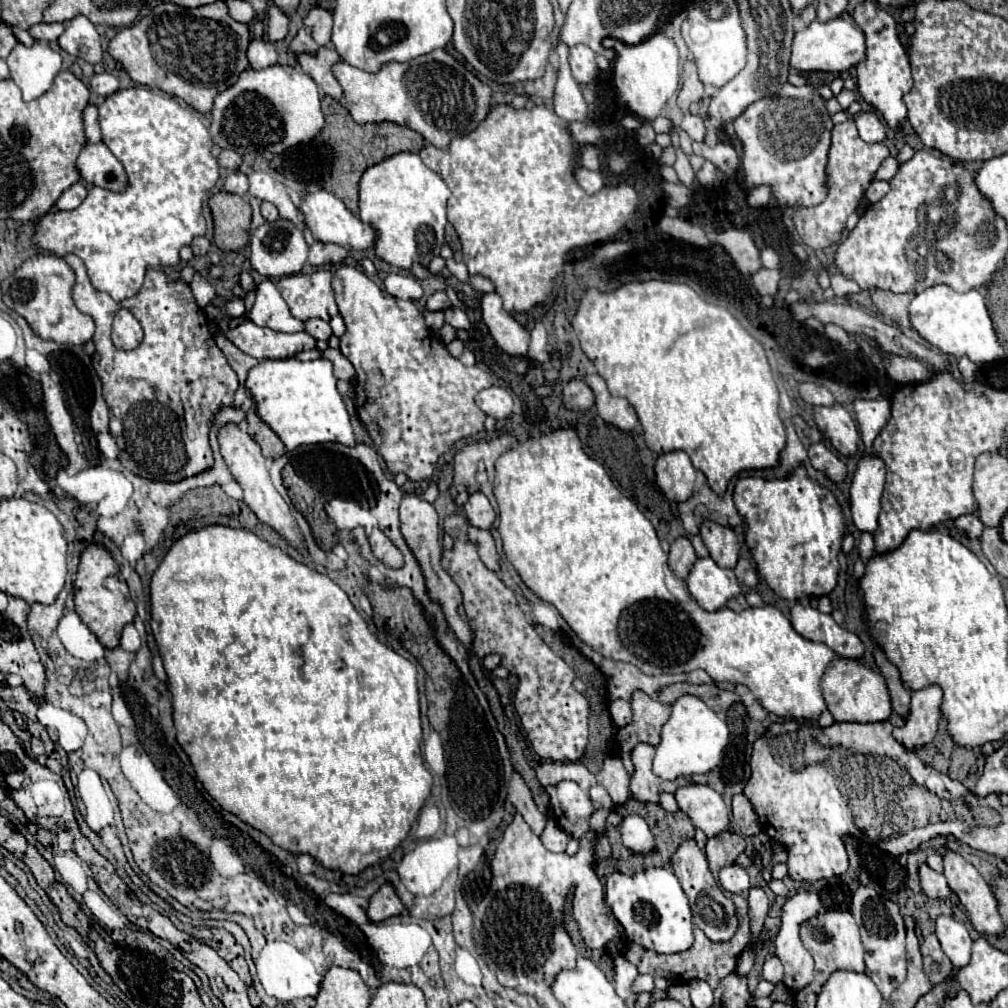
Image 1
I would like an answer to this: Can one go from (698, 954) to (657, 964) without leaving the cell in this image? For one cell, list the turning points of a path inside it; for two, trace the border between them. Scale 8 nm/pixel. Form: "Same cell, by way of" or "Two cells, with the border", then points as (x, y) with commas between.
Same cell, by way of (664, 966)

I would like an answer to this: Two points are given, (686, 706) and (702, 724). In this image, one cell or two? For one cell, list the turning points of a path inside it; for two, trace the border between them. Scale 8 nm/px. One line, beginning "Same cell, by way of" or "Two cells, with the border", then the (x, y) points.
Same cell, by way of (692, 713)

